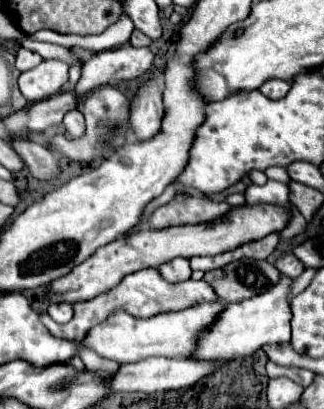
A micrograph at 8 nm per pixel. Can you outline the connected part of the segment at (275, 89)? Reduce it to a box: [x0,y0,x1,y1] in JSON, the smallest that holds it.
[259,79,291,99]

